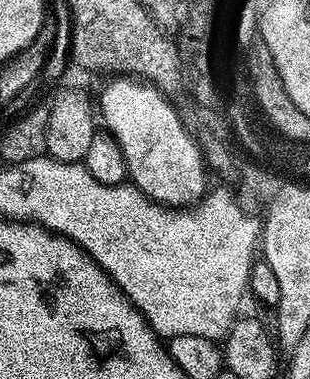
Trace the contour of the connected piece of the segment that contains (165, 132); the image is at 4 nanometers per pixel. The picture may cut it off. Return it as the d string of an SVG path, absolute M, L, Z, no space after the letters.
M139 78L125 79L129 80L111 80L104 86L103 93L99 96L97 112L101 117L102 127L104 124L108 128L106 131L123 155L130 183L143 191L156 204L168 208L183 210L188 206L198 205L204 199L205 189L208 187L207 176L203 173L205 153L200 141L192 135L188 125L183 123L177 110L156 85Z

